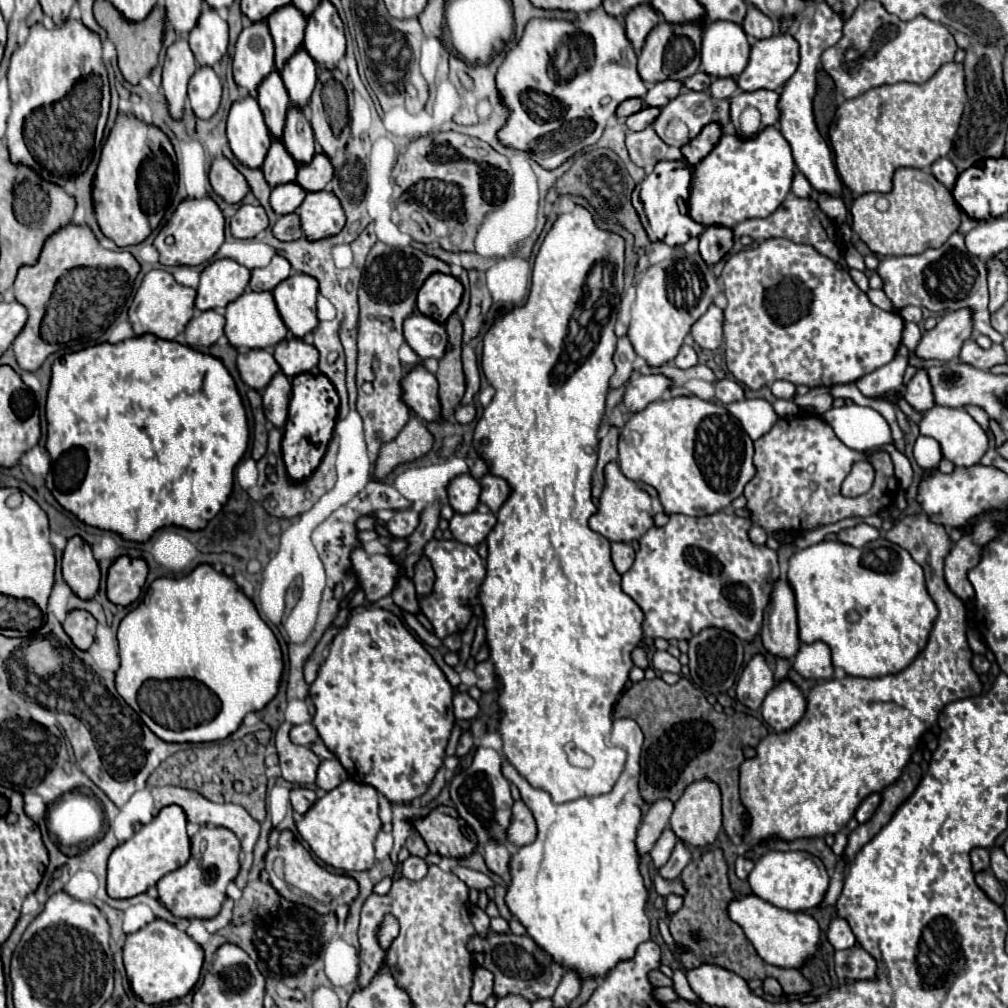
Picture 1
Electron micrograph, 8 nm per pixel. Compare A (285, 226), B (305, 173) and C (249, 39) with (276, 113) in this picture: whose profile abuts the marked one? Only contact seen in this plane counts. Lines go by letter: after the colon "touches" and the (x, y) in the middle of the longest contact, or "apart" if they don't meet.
A: apart
B: apart
C: touches (262, 80)

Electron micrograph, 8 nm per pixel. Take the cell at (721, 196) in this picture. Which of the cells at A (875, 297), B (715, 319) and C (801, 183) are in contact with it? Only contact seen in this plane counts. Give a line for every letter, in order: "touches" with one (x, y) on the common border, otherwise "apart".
A: apart
B: apart
C: touches (792, 180)

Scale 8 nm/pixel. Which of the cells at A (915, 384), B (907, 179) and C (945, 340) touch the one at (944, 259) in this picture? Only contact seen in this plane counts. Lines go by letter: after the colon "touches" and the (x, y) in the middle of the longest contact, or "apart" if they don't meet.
A: apart
B: touches (921, 252)
C: touches (964, 307)

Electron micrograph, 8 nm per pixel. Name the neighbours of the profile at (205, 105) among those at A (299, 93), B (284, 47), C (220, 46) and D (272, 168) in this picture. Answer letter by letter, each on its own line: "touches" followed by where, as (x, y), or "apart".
A: apart
B: apart
C: touches (207, 65)
D: apart

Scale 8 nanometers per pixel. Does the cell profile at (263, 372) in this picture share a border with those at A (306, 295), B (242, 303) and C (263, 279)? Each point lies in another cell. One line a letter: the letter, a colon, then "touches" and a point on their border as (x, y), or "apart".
A: apart
B: touches (259, 348)
C: apart

